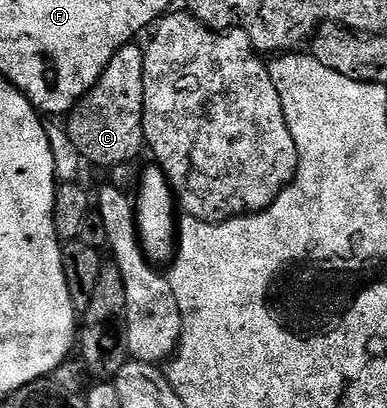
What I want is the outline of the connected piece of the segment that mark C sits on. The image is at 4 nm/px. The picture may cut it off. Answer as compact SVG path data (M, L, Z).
M130 44L119 48L107 64L103 76L99 76L97 83L80 98L76 106L67 115L67 129L71 136L71 144L81 154L86 163L94 162L97 166L121 166L124 162L129 162L145 146L143 136L143 68L145 67L144 49L137 44Z

